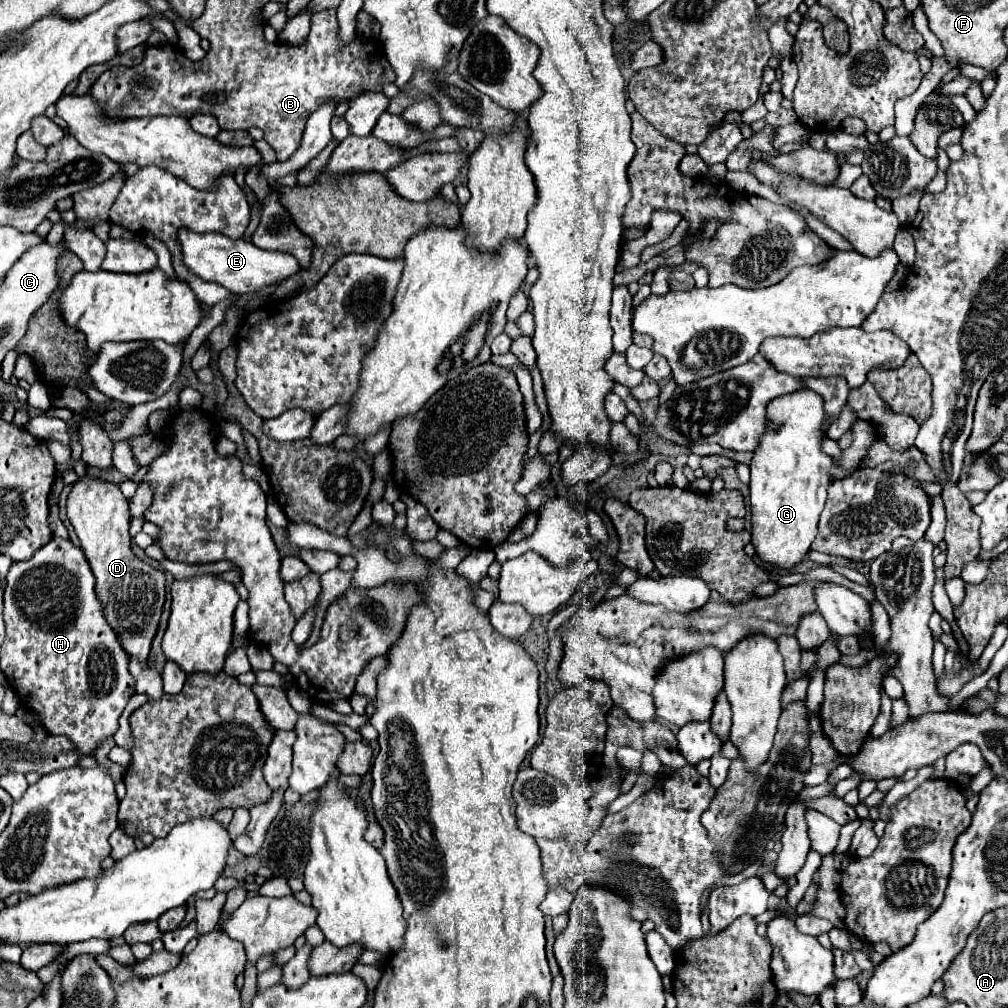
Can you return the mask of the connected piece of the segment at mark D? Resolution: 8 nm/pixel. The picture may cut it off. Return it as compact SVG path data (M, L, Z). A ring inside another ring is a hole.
M84 475L74 483L66 507L68 519L96 577L96 595L104 605L108 623L118 633L126 653L130 657L146 661L150 653L150 643L158 629L166 595L166 581L160 569L152 569L148 563L140 561L130 549L130 513L120 485L100 477Z

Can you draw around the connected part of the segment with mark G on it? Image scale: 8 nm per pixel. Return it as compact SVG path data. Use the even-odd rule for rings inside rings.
M808 389L780 395L766 407L764 433L750 463L752 543L762 561L774 567L792 569L810 551L816 537L816 525L826 503L832 483L830 469L834 465L834 457L822 451L826 439L824 421L822 397Z

